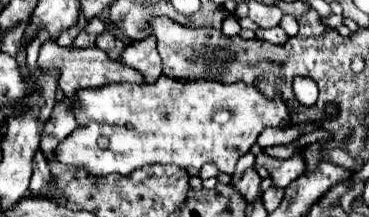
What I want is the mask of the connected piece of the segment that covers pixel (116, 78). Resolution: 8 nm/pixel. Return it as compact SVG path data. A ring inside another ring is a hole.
M47 40L43 46L41 46L41 52L39 52L39 68L43 72L53 72L53 70L59 70L61 72L61 78L59 78L59 88L63 90L65 96L73 98L77 96L79 90L87 90L87 88L101 88L101 86L107 86L107 84L113 84L113 82L133 82L133 84L145 84L143 76L139 72L135 72L133 68L121 64L119 60L113 60L109 58L103 50L99 48L61 48L55 40Z

